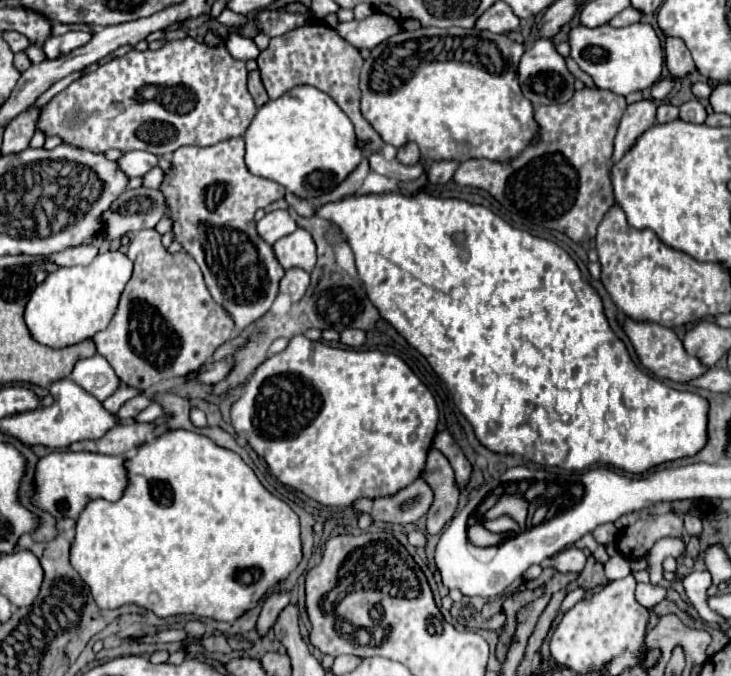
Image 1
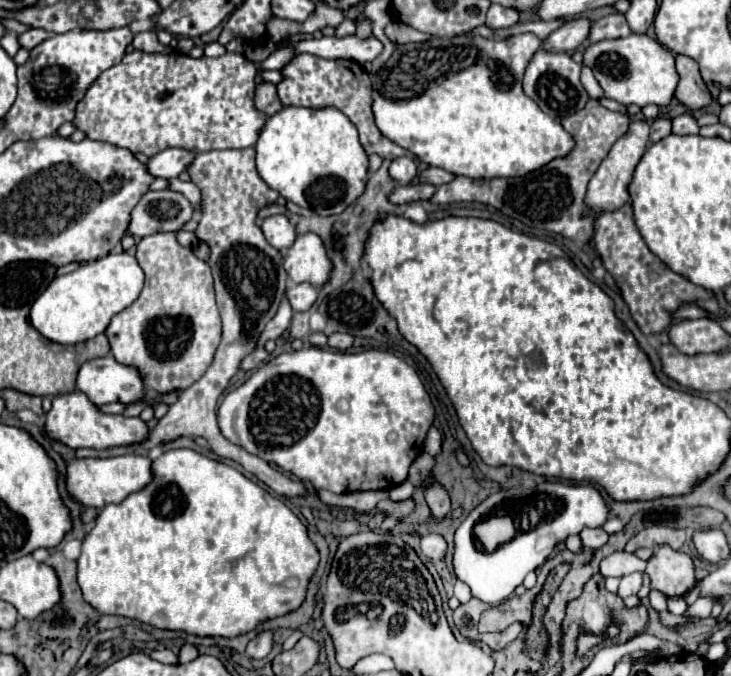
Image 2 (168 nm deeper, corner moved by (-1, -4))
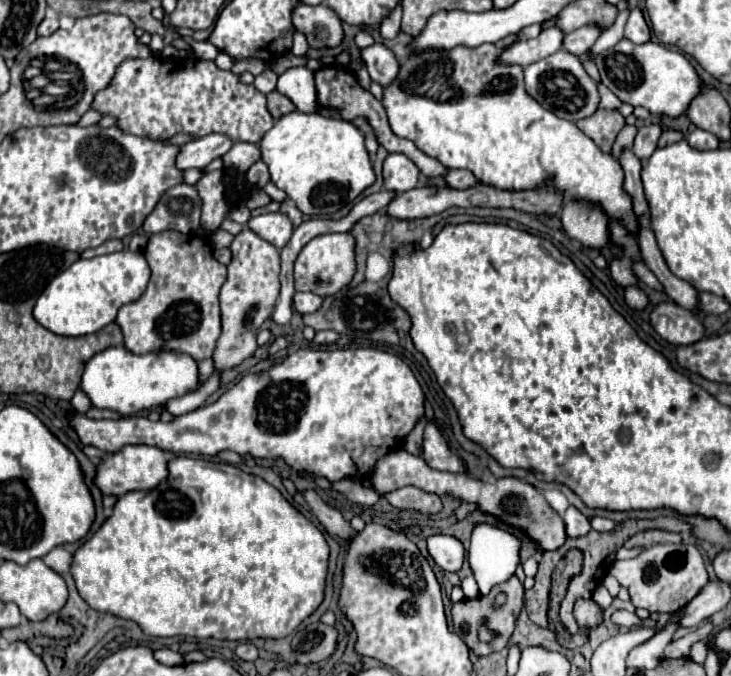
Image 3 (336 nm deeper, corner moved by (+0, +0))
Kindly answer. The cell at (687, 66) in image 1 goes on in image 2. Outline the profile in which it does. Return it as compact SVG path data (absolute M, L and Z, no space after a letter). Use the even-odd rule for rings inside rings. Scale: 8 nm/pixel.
M678 54L676 56L676 72L680 76L680 82L676 86L676 98L686 104L690 110L704 108L712 102L712 96L706 88L706 82L700 78L698 66L690 56Z

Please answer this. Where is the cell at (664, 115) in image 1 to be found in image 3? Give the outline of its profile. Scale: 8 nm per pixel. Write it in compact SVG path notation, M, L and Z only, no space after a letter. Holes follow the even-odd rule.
M649 124L649 126L639 128L639 132L635 136L635 142L633 142L633 148L631 148L633 154L639 160L647 160L655 152L659 136L661 136L661 128L657 124Z

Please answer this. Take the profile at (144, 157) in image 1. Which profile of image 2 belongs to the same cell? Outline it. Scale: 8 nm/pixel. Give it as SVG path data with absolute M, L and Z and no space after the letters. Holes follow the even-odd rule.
M168 148L168 150L162 150L154 156L150 156L150 160L146 162L146 170L154 178L174 178L182 170L186 170L186 166L192 162L192 158L194 158L194 154L188 150Z

